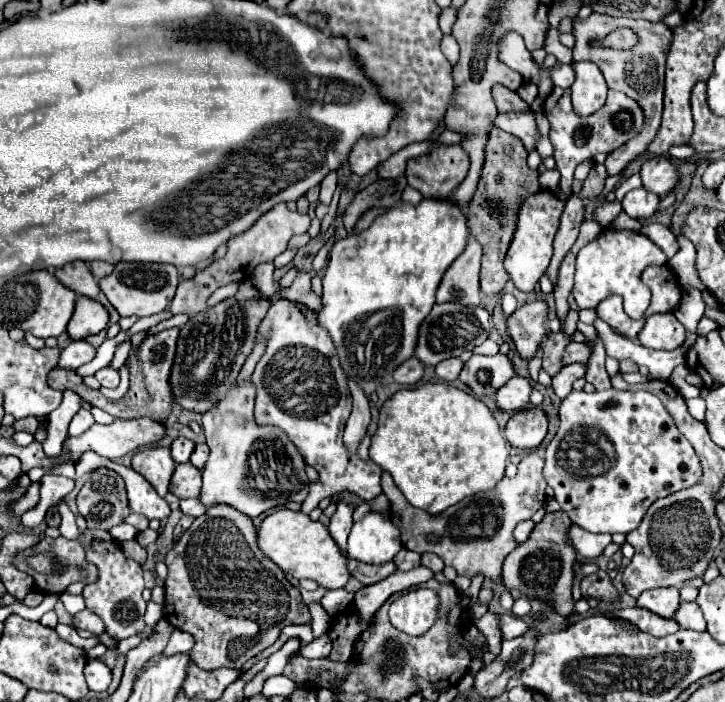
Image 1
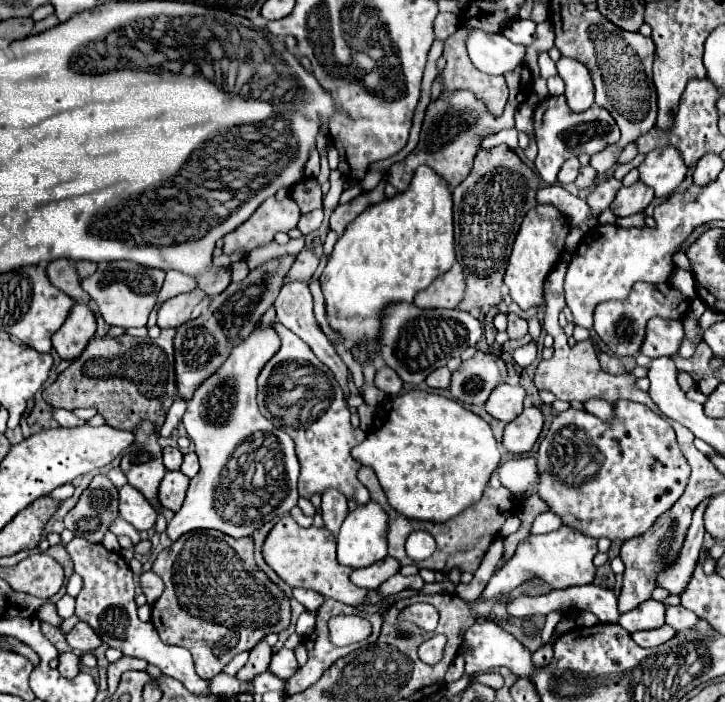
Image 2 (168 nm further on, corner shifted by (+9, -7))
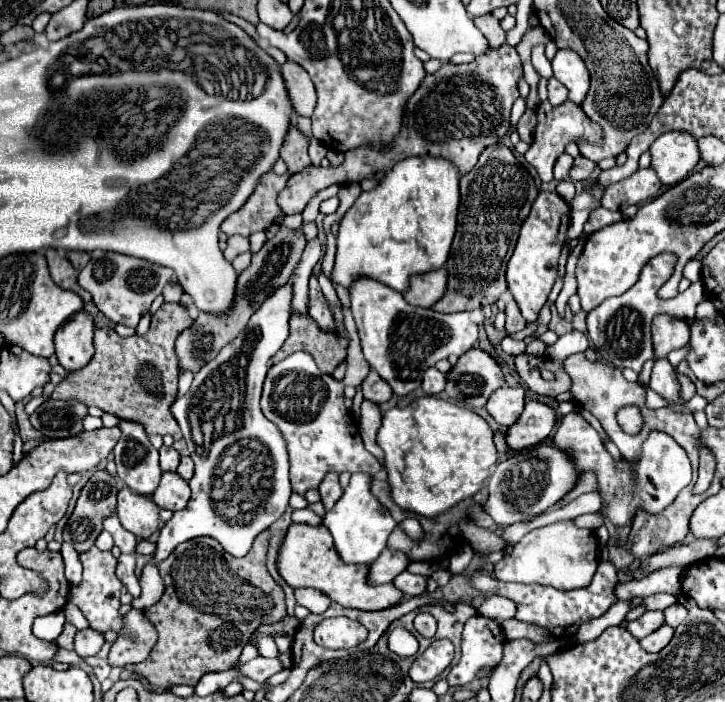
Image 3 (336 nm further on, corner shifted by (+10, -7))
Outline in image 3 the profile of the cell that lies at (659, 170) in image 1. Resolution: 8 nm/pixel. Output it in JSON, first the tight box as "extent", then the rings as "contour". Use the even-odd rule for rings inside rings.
{"extent":[650,131,700,187],"contour":[[[670,131],[660,135],[650,145],[650,155],[650,167],[658,175],[660,183],[668,187],[684,181],[700,161],[696,141],[684,131]]]}

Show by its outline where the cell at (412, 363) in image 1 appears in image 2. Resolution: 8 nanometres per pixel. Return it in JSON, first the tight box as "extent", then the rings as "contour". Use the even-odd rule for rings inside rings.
{"extent":[375,367,403,395],"contour":[[[381,367],[375,375],[375,387],[387,395],[397,395],[403,389],[403,381],[391,367]]]}

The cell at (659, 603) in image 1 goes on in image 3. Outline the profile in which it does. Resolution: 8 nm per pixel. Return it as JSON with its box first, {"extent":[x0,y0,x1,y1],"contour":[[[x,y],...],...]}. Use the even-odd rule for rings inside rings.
{"extent":[622,611,664,639],"contour":[[[646,611],[642,617],[622,623],[622,627],[626,631],[630,631],[636,639],[642,639],[642,637],[650,635],[652,631],[656,631],[662,625],[664,625],[664,613],[662,611]]]}

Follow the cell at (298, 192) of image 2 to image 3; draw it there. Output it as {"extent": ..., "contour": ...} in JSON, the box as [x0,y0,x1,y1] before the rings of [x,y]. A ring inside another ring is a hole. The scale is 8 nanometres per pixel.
{"extent":[278,43,522,215],"contour":[[[504,43],[498,49],[492,49],[490,55],[476,57],[472,63],[464,65],[448,65],[444,63],[434,75],[426,75],[418,91],[410,97],[410,103],[406,105],[406,115],[404,115],[404,127],[402,135],[396,141],[396,147],[392,149],[372,149],[372,147],[358,147],[354,151],[346,153],[346,159],[340,167],[306,167],[304,171],[292,175],[288,179],[286,189],[278,197],[278,205],[286,211],[286,215],[296,215],[306,209],[312,197],[316,197],[318,191],[330,187],[332,183],[350,183],[350,181],[364,181],[364,179],[382,179],[382,173],[388,173],[398,161],[408,159],[408,157],[418,157],[418,155],[428,155],[428,157],[442,157],[450,159],[460,175],[466,175],[478,161],[478,155],[488,147],[494,145],[506,131],[510,129],[510,109],[512,103],[518,99],[518,79],[522,79],[522,61],[520,55],[514,47]]]}

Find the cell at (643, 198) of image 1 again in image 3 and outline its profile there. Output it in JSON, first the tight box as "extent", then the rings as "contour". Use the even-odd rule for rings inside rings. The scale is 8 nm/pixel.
{"extent":[602,167,662,211],"contour":[[[650,167],[638,169],[632,177],[606,187],[602,195],[602,207],[610,211],[624,211],[630,205],[644,205],[658,195],[660,187],[662,185]]]}

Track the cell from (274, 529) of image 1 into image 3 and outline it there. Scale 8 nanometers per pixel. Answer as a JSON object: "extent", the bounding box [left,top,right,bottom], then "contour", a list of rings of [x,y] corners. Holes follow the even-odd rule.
{"extent":[276,523,404,611],"contour":[[[292,523],[280,545],[276,567],[278,567],[278,573],[282,575],[282,579],[290,587],[294,587],[294,589],[314,587],[342,607],[352,607],[352,609],[362,609],[362,611],[378,611],[378,609],[392,607],[394,603],[398,603],[404,597],[398,589],[392,587],[392,583],[368,585],[366,583],[368,567],[354,567],[354,565],[342,563],[332,545],[332,535],[324,525],[312,527],[306,523]]]}

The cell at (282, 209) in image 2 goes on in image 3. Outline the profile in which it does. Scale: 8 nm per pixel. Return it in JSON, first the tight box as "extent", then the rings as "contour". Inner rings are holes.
{"extent":[222,171,290,237],"contour":[[[272,171],[262,175],[254,195],[246,201],[242,211],[236,211],[222,223],[222,231],[228,237],[232,235],[250,237],[252,233],[264,231],[270,225],[284,219],[286,213],[282,211],[276,199],[278,199],[278,193],[286,187],[288,177],[290,177],[288,173],[280,177],[280,175],[274,175]]]}

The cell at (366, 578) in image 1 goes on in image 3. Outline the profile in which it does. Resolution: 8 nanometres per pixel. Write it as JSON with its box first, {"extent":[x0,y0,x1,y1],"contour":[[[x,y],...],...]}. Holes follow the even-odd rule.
{"extent":[368,549,408,585],"contour":[[[384,549],[382,555],[370,565],[370,575],[368,575],[368,583],[372,585],[382,585],[382,583],[390,583],[394,581],[396,575],[400,575],[406,567],[408,567],[408,559],[406,555],[402,555],[400,551],[390,551]]]}

